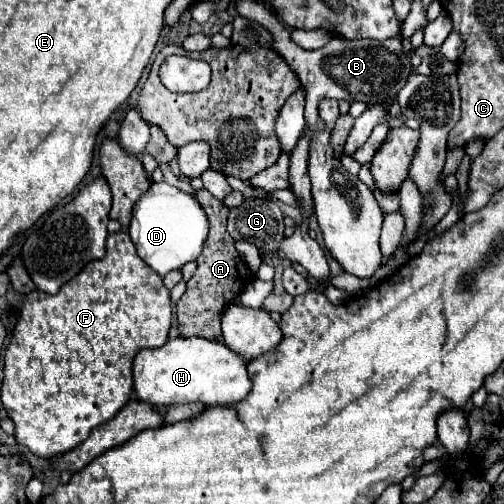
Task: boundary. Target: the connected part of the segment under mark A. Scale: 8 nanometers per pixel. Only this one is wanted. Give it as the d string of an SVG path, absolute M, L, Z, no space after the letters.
M205 188L197 190L195 198L205 208L211 228L209 228L205 248L201 256L197 258L199 268L193 274L193 278L187 282L187 290L177 304L177 324L179 324L177 328L183 338L201 336L207 340L219 340L221 338L221 314L255 280L255 274L247 268L245 260L241 260L235 248L235 240L227 234L227 218L231 210L225 208L221 200L213 198L211 192L207 192Z

